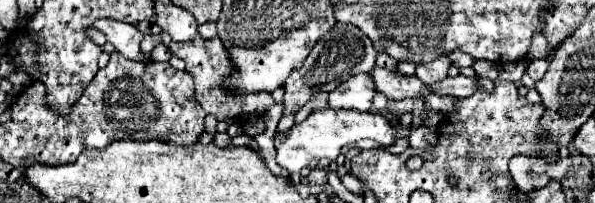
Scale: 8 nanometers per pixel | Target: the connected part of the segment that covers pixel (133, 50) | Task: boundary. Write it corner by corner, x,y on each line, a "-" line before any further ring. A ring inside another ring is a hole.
103,18
96,20
93,23
93,27
99,29
107,37
107,43
111,43
121,55
125,55
131,61
145,63
147,55
139,49
143,33
137,31
135,25
123,23
123,21
113,21
110,18

